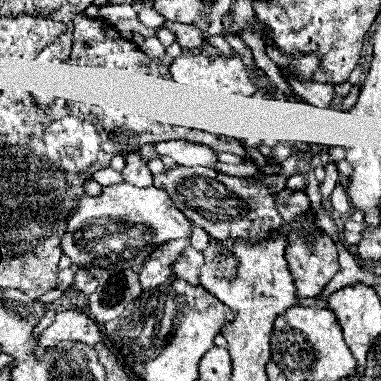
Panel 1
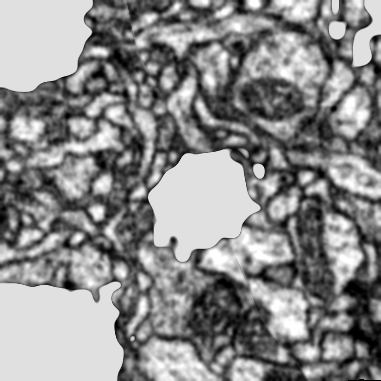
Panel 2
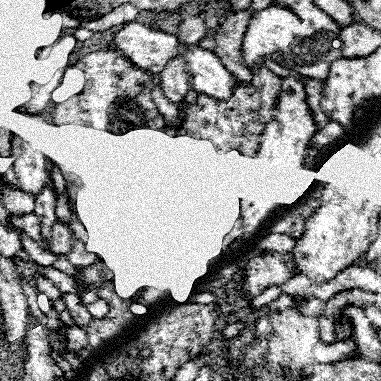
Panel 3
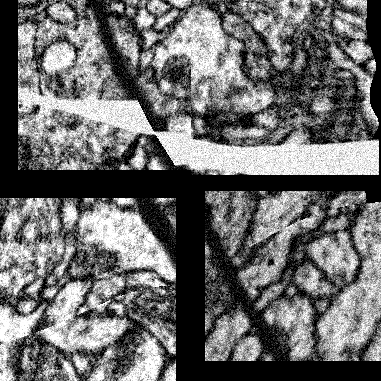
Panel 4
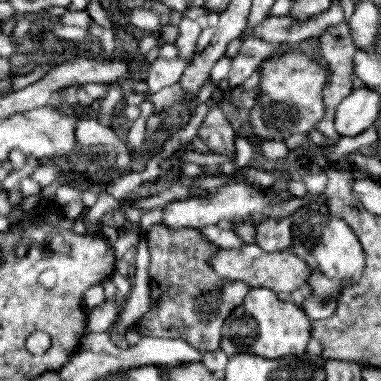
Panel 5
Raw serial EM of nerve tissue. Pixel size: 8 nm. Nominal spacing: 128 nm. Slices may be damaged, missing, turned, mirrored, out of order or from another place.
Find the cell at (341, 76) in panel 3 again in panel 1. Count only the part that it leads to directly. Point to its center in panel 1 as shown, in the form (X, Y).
(307, 346)

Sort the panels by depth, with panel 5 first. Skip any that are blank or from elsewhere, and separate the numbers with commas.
5, 2, 3, 4, 1

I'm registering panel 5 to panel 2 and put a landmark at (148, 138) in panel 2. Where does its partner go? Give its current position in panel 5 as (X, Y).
(135, 138)

